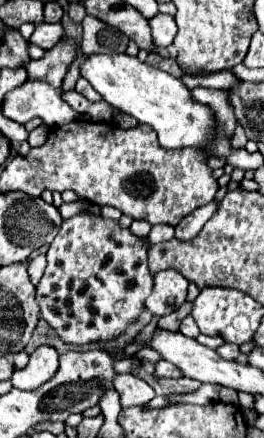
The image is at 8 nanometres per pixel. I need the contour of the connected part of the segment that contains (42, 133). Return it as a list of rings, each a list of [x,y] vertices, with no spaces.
[[[41,124],[41,126],[39,126],[39,128],[35,128],[33,132],[29,132],[27,142],[29,142],[31,146],[43,146],[43,144],[45,144],[45,140],[47,140],[47,134],[49,134],[49,128],[47,128],[45,124]]]

